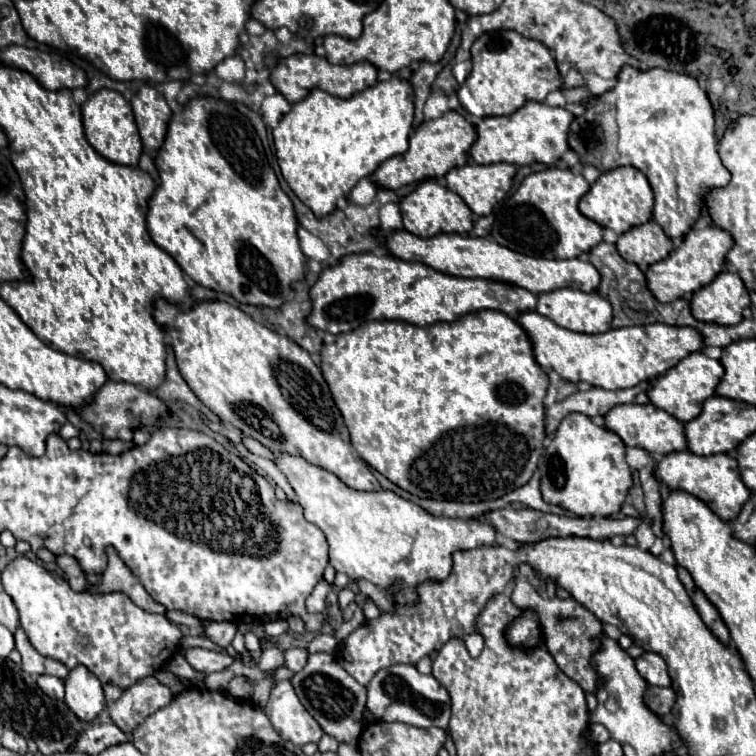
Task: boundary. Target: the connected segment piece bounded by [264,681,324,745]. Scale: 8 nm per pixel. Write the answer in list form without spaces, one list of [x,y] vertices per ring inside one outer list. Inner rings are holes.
[[[278,681],[274,685],[264,711],[272,721],[276,733],[286,741],[292,741],[296,745],[304,745],[310,741],[318,743],[324,735],[322,727],[300,703],[290,681]]]

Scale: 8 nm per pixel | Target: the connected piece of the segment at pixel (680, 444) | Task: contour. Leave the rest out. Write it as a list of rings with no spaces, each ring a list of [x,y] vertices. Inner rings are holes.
[[[636,403],[614,405],[608,413],[604,413],[604,425],[606,429],[618,433],[624,445],[630,445],[630,447],[642,447],[656,455],[666,455],[672,451],[686,451],[686,437],[684,437],[684,429],[680,421],[650,403],[648,405],[636,405]]]

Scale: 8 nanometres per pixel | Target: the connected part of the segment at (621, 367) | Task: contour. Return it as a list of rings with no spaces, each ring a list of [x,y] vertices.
[[[536,311],[518,313],[514,317],[522,329],[528,333],[534,357],[540,367],[554,369],[564,381],[588,383],[602,389],[626,389],[634,387],[640,381],[652,379],[666,369],[674,367],[686,355],[702,349],[702,337],[696,329],[690,327],[670,327],[666,323],[640,325],[640,327],[620,327],[606,333],[588,335],[574,333],[558,327],[548,317],[542,317]]]

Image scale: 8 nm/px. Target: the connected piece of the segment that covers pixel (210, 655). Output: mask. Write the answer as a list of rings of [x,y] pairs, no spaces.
[[[186,647],[186,649],[182,649],[182,655],[196,671],[206,673],[206,675],[214,673],[214,671],[222,671],[234,661],[230,655],[220,655],[216,651],[208,651],[202,647]]]

